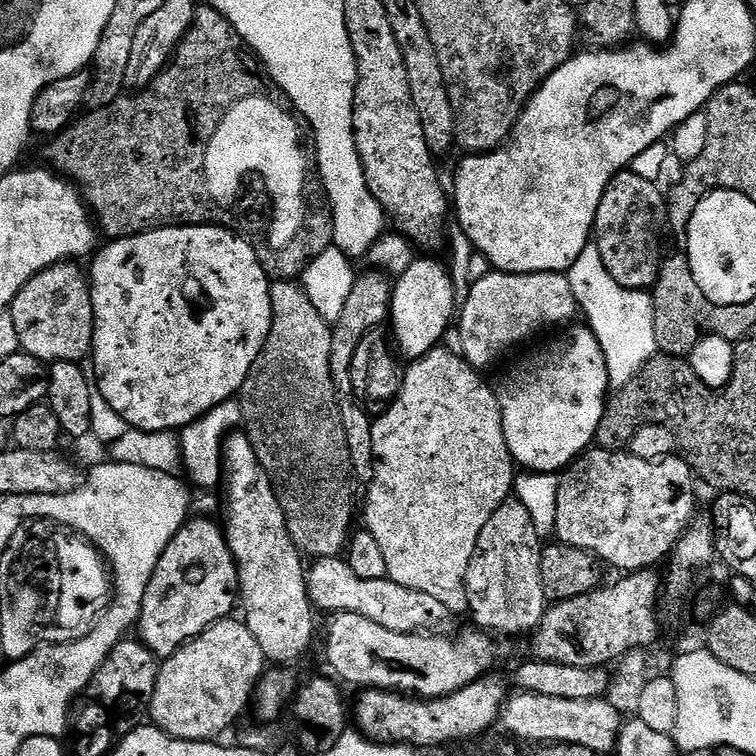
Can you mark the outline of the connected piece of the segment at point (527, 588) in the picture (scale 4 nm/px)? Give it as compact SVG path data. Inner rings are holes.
M509 498L494 511L493 521L482 529L478 537L477 548L469 564L468 573L472 576L472 584L492 584L498 594L508 596L508 608L512 610L512 618L508 618L508 638L527 637L535 632L542 622L546 611L546 601L540 577L540 553L542 539L528 510L517 498Z

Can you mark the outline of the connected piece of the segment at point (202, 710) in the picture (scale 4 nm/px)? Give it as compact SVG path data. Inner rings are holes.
M229 618L211 624L201 636L189 640L161 663L158 682L150 701L151 723L179 740L215 741L243 714L247 704L249 707L250 697L265 671L266 659L262 649L243 619Z

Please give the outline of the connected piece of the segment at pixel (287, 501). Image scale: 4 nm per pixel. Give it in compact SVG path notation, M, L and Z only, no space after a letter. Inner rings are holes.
M291 280L275 281L270 290L270 306L272 307L270 334L266 338L264 349L258 354L258 358L246 378L246 382L241 386L238 393L240 412L244 415L244 425L242 425L242 428L253 444L254 454L257 455L258 462L263 466L265 474L269 476L269 481L285 515L286 530L289 531L289 536L293 540L297 551L300 552L302 557L311 558L312 560L338 556L345 551L350 539L348 527L352 524L352 484L354 485L354 473L350 450L346 446L346 430L342 430L342 426L340 425L340 415L338 414L338 406L336 405L336 391L334 390L334 382L330 374L332 330L330 325L318 314L318 310L314 310L314 304L310 302L310 298L304 293L303 287L299 283Z

